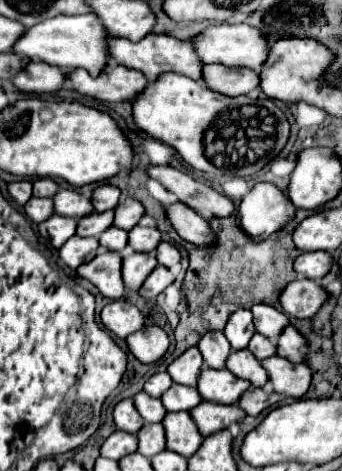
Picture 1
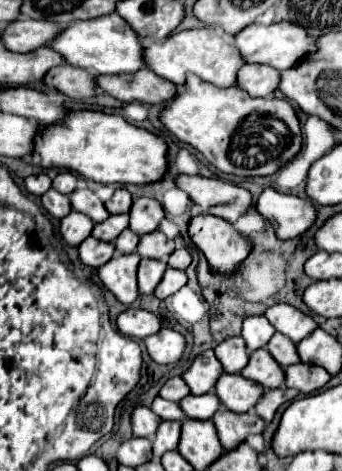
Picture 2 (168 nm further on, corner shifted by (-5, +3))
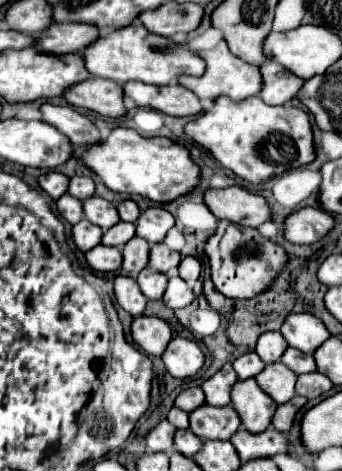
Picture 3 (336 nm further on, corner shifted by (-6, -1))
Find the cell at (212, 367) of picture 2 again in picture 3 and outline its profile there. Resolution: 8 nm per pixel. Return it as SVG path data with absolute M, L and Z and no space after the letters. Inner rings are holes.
M226 362L212 378L208 378L202 384L204 396L206 396L206 404L212 406L226 406L230 404L230 386L238 380L238 376L234 374L234 368L230 362Z

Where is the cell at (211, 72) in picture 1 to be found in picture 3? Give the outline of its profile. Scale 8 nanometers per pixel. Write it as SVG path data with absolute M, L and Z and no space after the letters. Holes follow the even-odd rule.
M266 60L260 66L260 74L262 74L262 90L260 90L260 98L266 104L286 104L290 102L296 92L298 86L302 86L302 78L290 74L286 68L278 66L278 62L274 60Z

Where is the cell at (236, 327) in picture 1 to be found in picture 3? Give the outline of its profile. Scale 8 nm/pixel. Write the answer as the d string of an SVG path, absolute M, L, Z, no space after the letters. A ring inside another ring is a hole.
M264 332L260 334L258 342L256 342L256 354L268 364L268 362L276 362L280 360L282 352L286 350L286 340L282 338L280 332Z

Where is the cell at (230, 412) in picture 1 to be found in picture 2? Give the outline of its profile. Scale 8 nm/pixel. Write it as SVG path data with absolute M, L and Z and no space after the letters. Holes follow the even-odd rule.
M219 410L213 416L215 428L219 432L219 440L225 450L237 448L249 434L263 434L265 420L259 418L255 412L249 414L233 414L229 410Z

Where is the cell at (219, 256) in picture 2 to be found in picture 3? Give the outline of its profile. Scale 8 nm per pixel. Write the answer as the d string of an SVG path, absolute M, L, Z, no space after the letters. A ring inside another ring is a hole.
M218 220L216 232L206 240L204 252L210 260L214 286L228 298L252 298L266 290L286 264L286 252L276 242L262 238L256 230L246 230L234 222Z

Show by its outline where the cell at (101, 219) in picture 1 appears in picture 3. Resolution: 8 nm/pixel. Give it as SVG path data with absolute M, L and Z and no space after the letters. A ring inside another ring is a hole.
M118 222L116 226L112 226L110 230L104 232L102 244L106 244L106 246L124 246L134 236L134 230L136 230L134 224Z

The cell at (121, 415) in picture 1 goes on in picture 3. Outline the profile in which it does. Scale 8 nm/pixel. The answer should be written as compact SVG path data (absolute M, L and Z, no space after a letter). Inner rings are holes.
M160 420L148 434L146 434L146 450L148 452L172 452L172 438L174 438L174 426L170 426L168 420Z

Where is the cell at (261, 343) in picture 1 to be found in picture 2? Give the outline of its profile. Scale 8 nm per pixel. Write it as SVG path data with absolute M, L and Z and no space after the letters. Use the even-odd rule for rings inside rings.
M275 334L273 338L271 338L271 342L267 344L267 350L271 352L271 356L285 368L285 366L291 366L291 364L297 364L301 358L299 358L299 354L297 354L297 346L289 340L289 338L285 338L283 334Z

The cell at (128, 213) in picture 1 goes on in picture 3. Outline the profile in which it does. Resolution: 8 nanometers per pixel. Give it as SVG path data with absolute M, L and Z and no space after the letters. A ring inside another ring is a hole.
M150 206L144 212L140 212L140 218L136 220L136 236L144 238L150 244L158 244L164 240L166 232L174 226L174 218L168 210L162 206Z

